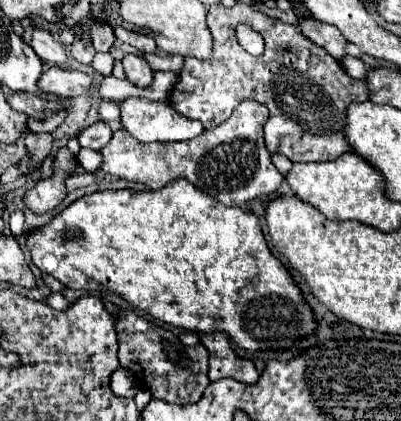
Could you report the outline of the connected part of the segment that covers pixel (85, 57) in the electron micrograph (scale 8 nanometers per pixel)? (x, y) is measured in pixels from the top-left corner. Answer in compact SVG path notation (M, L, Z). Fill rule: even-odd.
M75 38L75 42L69 46L69 50L71 50L71 56L81 64L91 64L91 60L95 56L95 48L89 38Z

